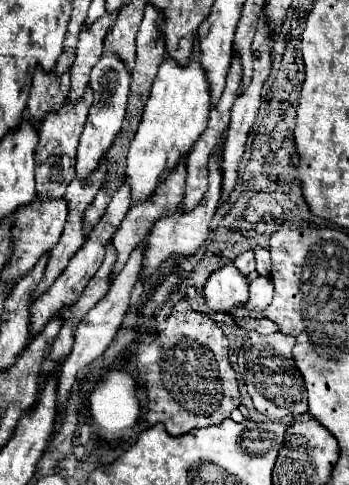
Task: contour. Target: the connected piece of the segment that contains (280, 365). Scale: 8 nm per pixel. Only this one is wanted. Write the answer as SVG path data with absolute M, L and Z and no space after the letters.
M247 332L243 348L239 350L239 374L247 386L253 406L265 414L269 420L289 420L293 414L307 412L307 392L303 378L291 358L291 348L295 346L295 336L273 332L259 334Z

